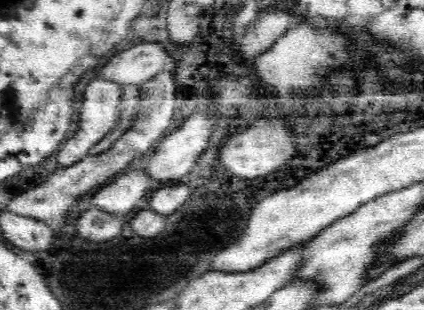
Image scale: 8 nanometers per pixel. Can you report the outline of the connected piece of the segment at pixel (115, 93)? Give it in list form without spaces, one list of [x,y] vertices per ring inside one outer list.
[[[99,77],[87,84],[85,91],[83,91],[81,111],[79,111],[79,129],[73,135],[73,139],[69,139],[63,145],[63,149],[59,151],[59,165],[63,165],[63,167],[71,166],[76,161],[83,159],[88,155],[88,151],[93,147],[93,144],[100,142],[116,126],[122,88],[123,85],[111,83]]]

